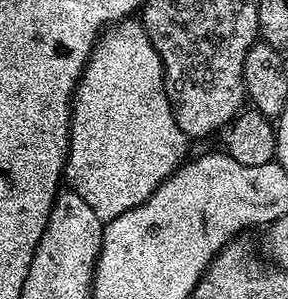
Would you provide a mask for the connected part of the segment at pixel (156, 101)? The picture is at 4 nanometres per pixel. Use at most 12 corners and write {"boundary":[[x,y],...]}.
{"boundary":[[141,20],[99,36],[64,181],[103,223],[187,160]]}

